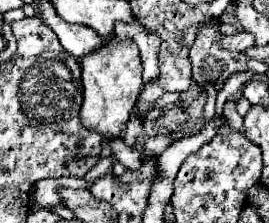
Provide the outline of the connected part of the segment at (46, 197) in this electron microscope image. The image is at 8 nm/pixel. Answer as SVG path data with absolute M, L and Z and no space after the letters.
M60 177L60 179L42 179L32 187L32 199L36 207L48 205L48 207L60 207L64 205L64 199L60 197L60 189L70 187L70 189L86 189L88 183L86 179L68 179L68 177Z

